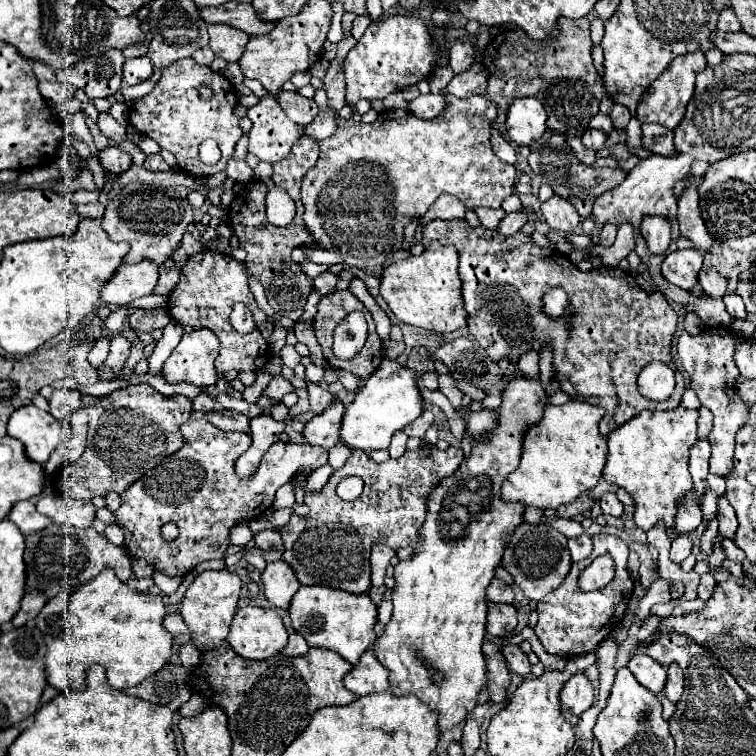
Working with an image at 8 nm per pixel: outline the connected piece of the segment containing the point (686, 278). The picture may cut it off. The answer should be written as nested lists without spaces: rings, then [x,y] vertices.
[[[676,250],[666,254],[662,262],[662,276],[682,288],[692,290],[696,286],[696,274],[702,268],[702,254],[698,250]]]

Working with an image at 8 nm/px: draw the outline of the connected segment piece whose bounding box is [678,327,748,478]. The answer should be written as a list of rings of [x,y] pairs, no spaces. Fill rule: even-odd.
[[[710,328],[702,332],[700,336],[690,336],[688,332],[682,332],[678,340],[678,356],[682,360],[682,366],[686,374],[690,376],[690,388],[696,392],[700,406],[706,406],[714,414],[714,428],[708,436],[712,444],[712,456],[710,456],[710,474],[716,476],[730,476],[732,472],[732,456],[734,456],[734,438],[740,428],[744,428],[744,422],[748,420],[748,406],[742,402],[742,398],[736,394],[736,362],[734,362],[734,342],[736,336],[726,328]]]

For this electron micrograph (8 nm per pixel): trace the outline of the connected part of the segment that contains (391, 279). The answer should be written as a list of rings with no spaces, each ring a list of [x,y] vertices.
[[[432,242],[420,256],[408,256],[384,270],[380,296],[400,322],[446,334],[468,324],[468,312],[462,300],[462,280],[458,274],[458,254],[454,246]]]

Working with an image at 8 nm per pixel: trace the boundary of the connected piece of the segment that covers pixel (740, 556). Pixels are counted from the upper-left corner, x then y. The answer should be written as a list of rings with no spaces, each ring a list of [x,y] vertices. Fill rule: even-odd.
[[[722,538],[722,546],[724,546],[724,552],[726,552],[726,556],[728,556],[730,560],[734,560],[734,562],[744,562],[744,552],[742,552],[732,540]]]

